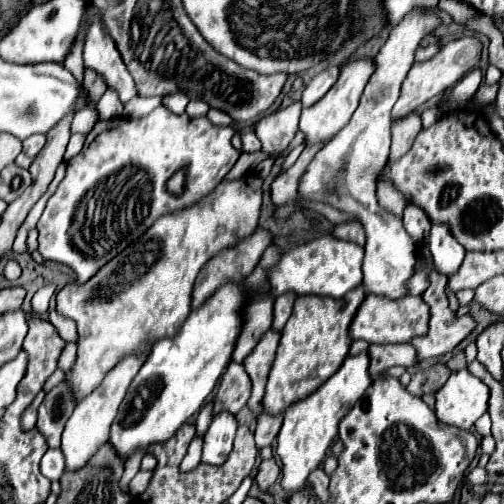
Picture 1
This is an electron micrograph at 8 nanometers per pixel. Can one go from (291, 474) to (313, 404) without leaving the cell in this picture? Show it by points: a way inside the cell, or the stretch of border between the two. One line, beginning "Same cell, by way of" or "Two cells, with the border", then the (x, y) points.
Same cell, by way of (293, 475), (302, 442)

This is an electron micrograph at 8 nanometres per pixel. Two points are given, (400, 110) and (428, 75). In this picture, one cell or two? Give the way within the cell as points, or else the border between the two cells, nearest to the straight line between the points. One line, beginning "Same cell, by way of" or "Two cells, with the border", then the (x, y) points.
Same cell, by way of (417, 93)

